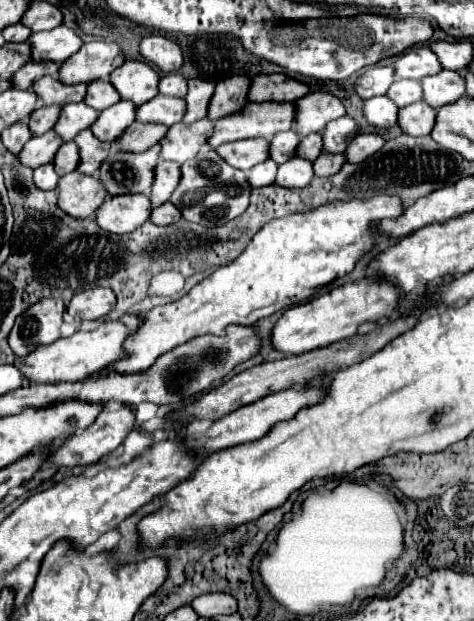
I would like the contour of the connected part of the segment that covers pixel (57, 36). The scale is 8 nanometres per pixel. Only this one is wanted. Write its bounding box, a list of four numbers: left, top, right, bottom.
[29,25,83,63]

